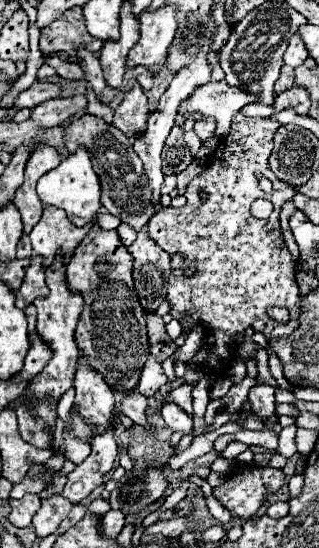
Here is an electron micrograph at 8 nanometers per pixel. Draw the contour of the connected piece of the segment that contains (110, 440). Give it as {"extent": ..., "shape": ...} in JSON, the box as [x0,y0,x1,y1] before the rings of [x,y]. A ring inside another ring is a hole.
{"extent":[64,429,118,503],"shape":[[[112,429],[92,437],[90,445],[92,445],[92,453],[80,465],[76,465],[76,469],[68,475],[64,497],[70,503],[80,503],[98,485],[102,485],[104,475],[114,467],[114,461],[118,457],[118,447]]]}

